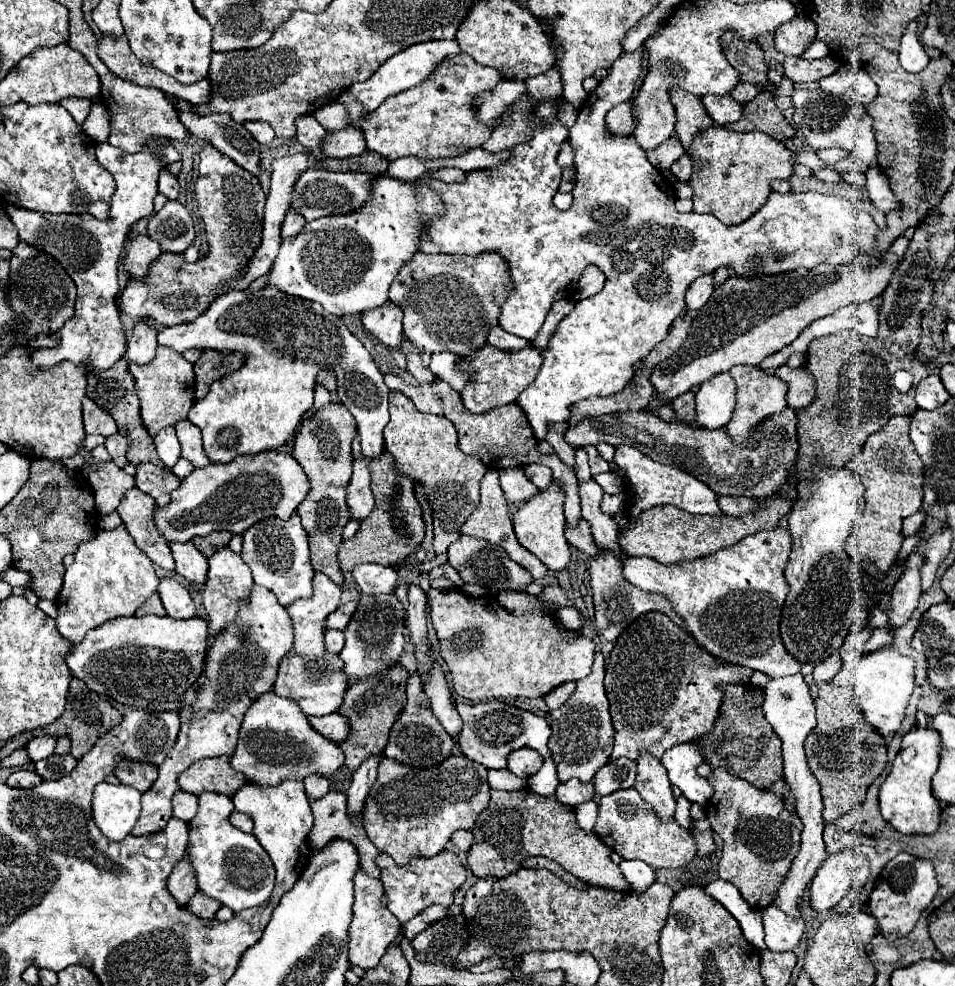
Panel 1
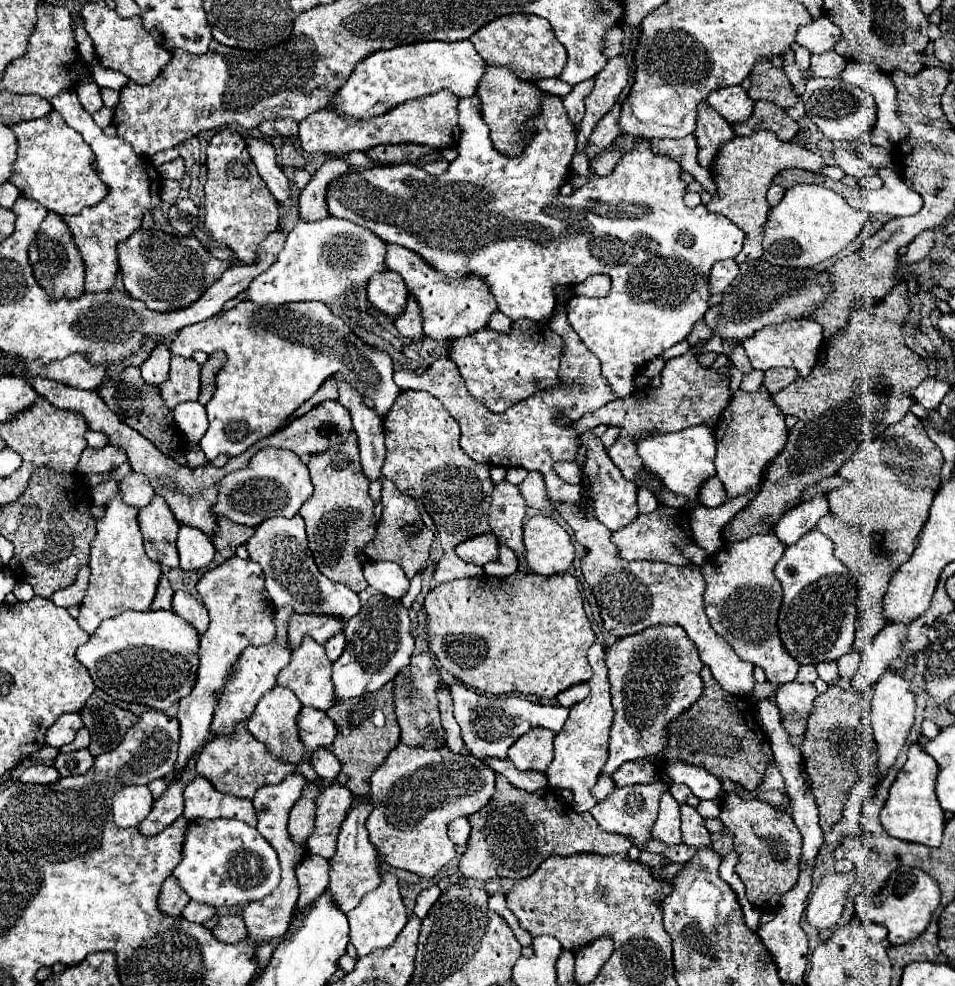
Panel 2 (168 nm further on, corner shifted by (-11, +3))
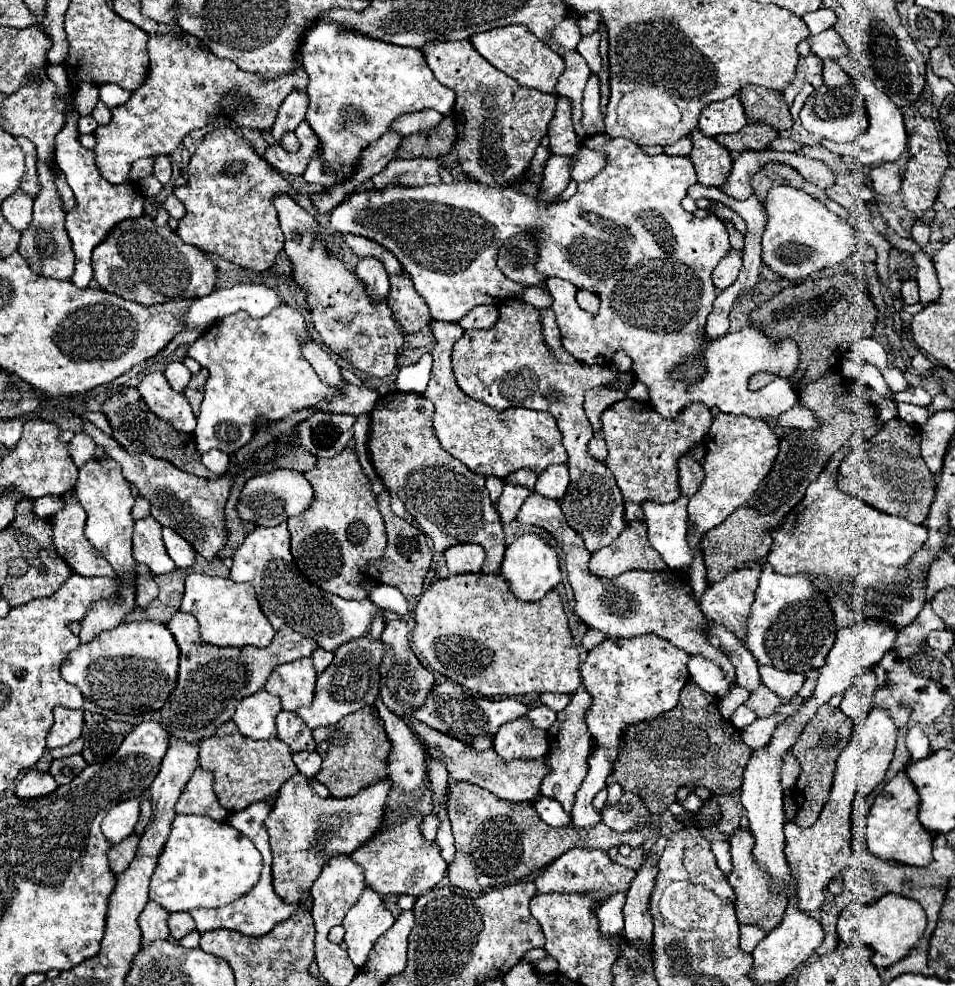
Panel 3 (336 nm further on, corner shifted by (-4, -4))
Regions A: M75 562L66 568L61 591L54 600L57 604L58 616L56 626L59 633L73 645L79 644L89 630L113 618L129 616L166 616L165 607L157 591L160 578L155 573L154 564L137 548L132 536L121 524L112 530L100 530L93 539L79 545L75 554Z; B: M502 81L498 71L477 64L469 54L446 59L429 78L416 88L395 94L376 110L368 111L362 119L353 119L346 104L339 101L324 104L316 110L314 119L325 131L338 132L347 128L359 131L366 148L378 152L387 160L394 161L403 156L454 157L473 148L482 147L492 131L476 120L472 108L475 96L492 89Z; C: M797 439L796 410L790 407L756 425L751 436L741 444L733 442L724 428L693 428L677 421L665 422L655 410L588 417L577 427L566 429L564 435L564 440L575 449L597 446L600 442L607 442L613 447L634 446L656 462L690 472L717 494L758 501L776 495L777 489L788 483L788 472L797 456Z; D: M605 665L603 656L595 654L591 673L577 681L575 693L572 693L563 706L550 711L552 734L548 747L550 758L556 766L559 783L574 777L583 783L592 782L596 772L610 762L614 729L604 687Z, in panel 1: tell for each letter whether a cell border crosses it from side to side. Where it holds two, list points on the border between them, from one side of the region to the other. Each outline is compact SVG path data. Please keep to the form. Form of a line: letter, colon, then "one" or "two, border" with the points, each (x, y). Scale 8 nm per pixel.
A: two, border (155, 590), (134, 612), (135, 614)
B: one
C: one
D: one

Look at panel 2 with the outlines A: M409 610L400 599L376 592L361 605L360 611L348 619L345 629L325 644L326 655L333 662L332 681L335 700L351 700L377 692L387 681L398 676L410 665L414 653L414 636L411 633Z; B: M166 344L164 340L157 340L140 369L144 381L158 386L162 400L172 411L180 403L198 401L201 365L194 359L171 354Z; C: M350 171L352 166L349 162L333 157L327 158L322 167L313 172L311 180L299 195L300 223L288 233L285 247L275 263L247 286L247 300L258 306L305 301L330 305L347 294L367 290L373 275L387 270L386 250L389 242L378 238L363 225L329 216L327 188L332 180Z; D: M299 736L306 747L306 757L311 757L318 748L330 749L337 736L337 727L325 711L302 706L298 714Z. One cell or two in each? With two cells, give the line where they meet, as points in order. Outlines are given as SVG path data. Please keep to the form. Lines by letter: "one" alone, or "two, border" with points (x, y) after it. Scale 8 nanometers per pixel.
A: two, border (343, 632), (345, 646), (341, 655), (333, 662)
B: two, border (171, 354), (167, 377), (159, 386)
C: two, border (328, 216), (318, 220), (300, 222)
D: one

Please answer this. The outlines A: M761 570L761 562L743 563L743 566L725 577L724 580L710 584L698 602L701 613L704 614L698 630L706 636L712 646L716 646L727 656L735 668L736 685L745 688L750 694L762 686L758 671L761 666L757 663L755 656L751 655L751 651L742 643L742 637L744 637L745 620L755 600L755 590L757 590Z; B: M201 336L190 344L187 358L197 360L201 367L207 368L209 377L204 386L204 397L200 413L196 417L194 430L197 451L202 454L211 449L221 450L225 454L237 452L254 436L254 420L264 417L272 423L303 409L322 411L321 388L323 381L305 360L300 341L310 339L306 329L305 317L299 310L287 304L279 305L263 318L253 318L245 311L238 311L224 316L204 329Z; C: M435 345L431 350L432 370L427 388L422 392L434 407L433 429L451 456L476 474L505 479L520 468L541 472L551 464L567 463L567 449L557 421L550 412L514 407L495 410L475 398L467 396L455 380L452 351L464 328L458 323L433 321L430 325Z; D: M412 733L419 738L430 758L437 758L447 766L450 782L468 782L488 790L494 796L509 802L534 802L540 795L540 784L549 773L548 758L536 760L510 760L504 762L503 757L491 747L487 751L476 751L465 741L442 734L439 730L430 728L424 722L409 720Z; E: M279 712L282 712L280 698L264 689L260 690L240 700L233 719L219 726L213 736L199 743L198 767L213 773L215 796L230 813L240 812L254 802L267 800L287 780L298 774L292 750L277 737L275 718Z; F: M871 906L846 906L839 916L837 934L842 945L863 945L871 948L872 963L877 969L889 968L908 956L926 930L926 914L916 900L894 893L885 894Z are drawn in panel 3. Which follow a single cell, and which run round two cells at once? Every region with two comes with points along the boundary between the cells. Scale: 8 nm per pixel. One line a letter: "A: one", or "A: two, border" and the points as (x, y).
A: two, border (704, 619), (712, 619), (716, 623), (723, 624), (741, 641)
B: one
C: one
D: one
E: two, border (233, 719), (232, 721), (236, 728), (245, 736), (253, 739), (276, 737)
F: one

